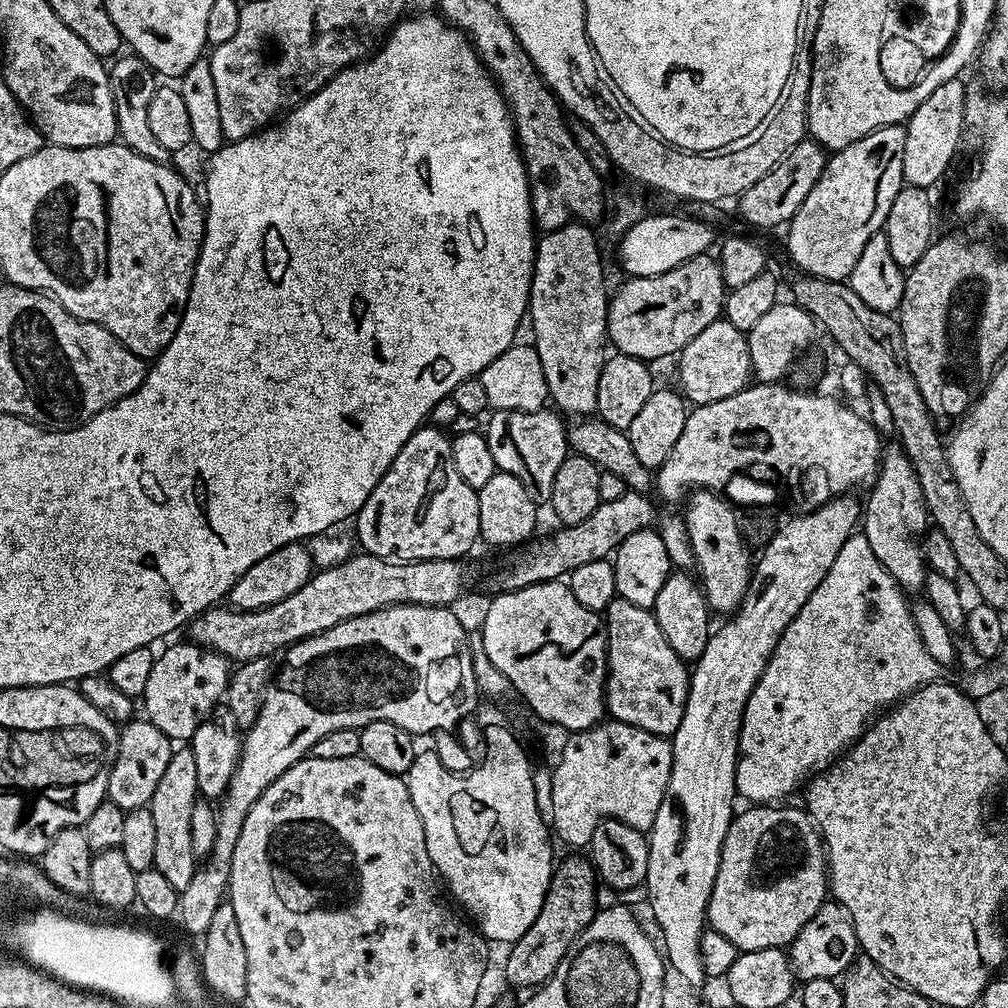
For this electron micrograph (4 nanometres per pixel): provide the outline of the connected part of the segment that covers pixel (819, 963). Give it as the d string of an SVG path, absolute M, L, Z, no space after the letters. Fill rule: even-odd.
M825 901L813 918L810 918L806 926L792 940L788 953L793 977L801 983L808 983L814 978L835 979L843 975L855 963L859 953L857 934L849 912L836 901Z

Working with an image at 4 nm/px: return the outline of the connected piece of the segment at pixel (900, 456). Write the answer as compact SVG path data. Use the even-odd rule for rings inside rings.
M899 443L883 445L877 480L867 489L866 496L868 501L865 499L862 504L862 534L870 542L870 550L874 550L874 558L882 562L905 593L919 593L926 575L922 541L930 519L918 475Z

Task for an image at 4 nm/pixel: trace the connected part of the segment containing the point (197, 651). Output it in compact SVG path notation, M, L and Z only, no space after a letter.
M185 642L185 644L172 644L164 653L159 653L154 662L154 670L150 670L150 678L146 682L146 690L142 697L143 715L162 734L166 734L174 742L191 741L194 730L212 713L225 699L228 690L228 677L230 675L230 661L214 650L202 647L201 644Z

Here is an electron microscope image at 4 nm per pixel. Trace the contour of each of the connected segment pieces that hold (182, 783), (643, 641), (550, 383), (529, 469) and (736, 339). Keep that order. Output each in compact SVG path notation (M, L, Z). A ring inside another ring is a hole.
M188 746L177 747L147 807L150 814L154 814L156 831L152 867L169 880L170 886L174 886L176 892L186 890L186 885L194 878L198 867L194 842L190 842L190 818L194 815L194 806L199 796L198 773L192 749Z
M617 598L604 609L602 619L608 631L608 677L604 680L607 715L655 736L672 737L686 710L689 665L674 654L674 646L666 642L662 626L649 609Z
M572 221L564 224L558 230L543 233L536 242L536 261L532 264L532 281L530 282L530 294L528 295L527 319L532 320L532 337L531 343L534 345L538 358L542 358L542 374L546 374L546 386L551 403L561 413L569 412L572 418L588 418L595 413L596 403L598 402L598 378L602 374L602 366L606 359L604 344L609 343L608 339L608 301L610 299L609 289L604 289L604 260L600 257L600 244L591 230L591 225L581 221Z
M547 407L533 412L497 408L491 413L492 417L486 420L490 454L494 454L497 469L514 474L514 478L526 486L526 494L530 494L530 498L537 502L551 501L554 474L558 474L558 466L562 466L562 462L570 455L566 424L559 420L561 417L555 411L548 411Z
M725 318L710 322L702 334L690 338L686 346L678 353L680 360L679 391L685 401L693 405L709 404L718 399L729 398L738 394L750 384L752 363L748 350L748 337L736 329Z

